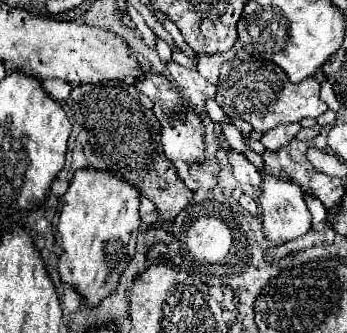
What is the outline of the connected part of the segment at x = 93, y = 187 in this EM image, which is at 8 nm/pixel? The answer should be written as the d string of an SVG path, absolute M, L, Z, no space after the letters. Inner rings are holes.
M79 169L75 171L67 193L59 199L61 209L53 217L53 235L65 249L65 259L63 255L59 257L61 281L77 289L89 307L99 305L101 299L117 289L123 269L135 255L141 223L139 197L139 189L121 175L101 169Z

